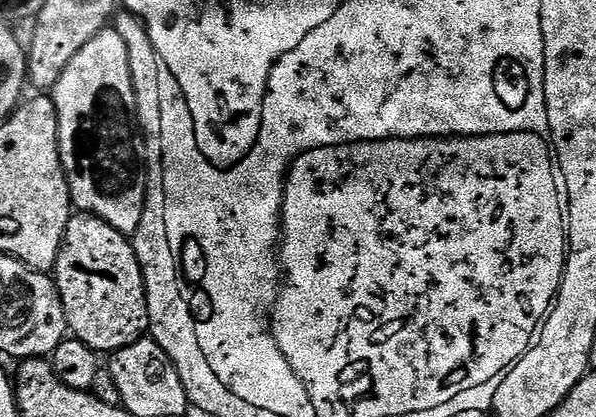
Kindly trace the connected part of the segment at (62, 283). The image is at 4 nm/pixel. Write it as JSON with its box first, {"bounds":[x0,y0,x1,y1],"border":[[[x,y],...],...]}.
{"bounds":[53,212,151,355],"border":[[[76,212],[70,223],[67,225],[67,230],[63,236],[63,246],[59,249],[59,254],[55,260],[53,270],[53,280],[57,291],[61,295],[61,303],[65,311],[65,319],[70,336],[76,341],[85,343],[88,347],[95,350],[100,355],[110,355],[116,349],[124,349],[129,343],[138,341],[140,337],[148,332],[151,320],[149,319],[149,307],[147,306],[147,292],[145,291],[145,283],[143,282],[143,272],[137,263],[137,255],[135,254],[134,244],[124,234],[118,233],[113,227],[109,227],[109,223],[105,223],[100,217],[95,217],[91,213]]]}

